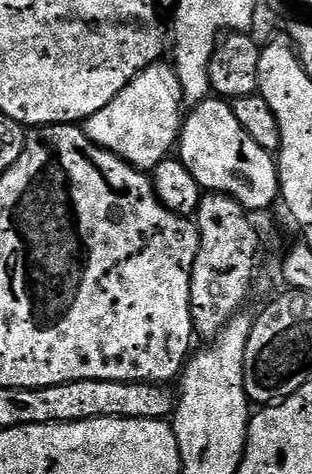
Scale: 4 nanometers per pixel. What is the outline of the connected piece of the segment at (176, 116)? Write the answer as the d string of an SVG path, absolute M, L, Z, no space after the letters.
M153 62L147 70L137 74L112 104L100 108L100 112L84 123L87 136L97 146L120 156L137 170L153 171L165 158L171 157L182 133L184 99L180 80L173 65L166 63L165 66L164 62Z

